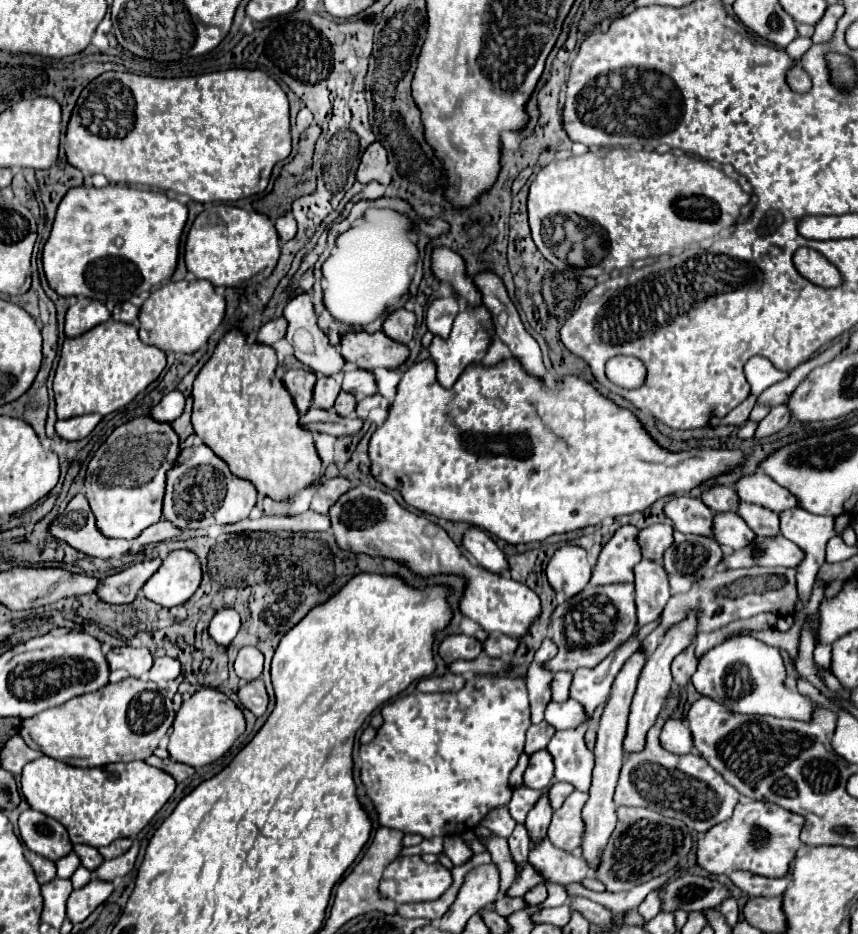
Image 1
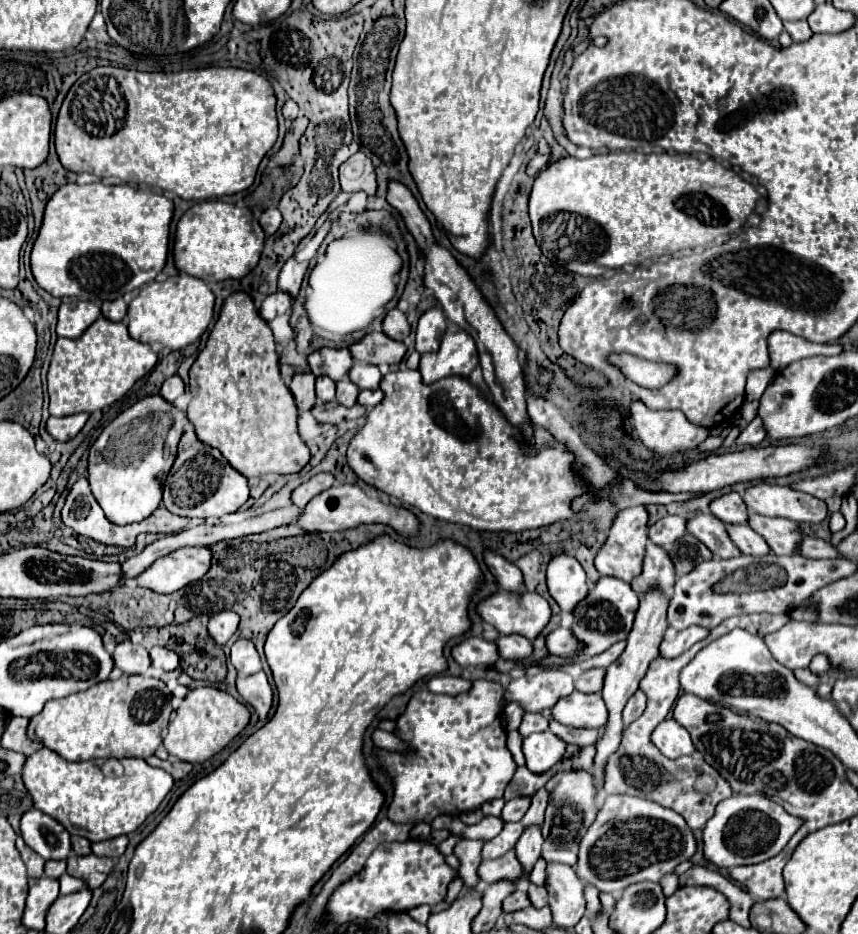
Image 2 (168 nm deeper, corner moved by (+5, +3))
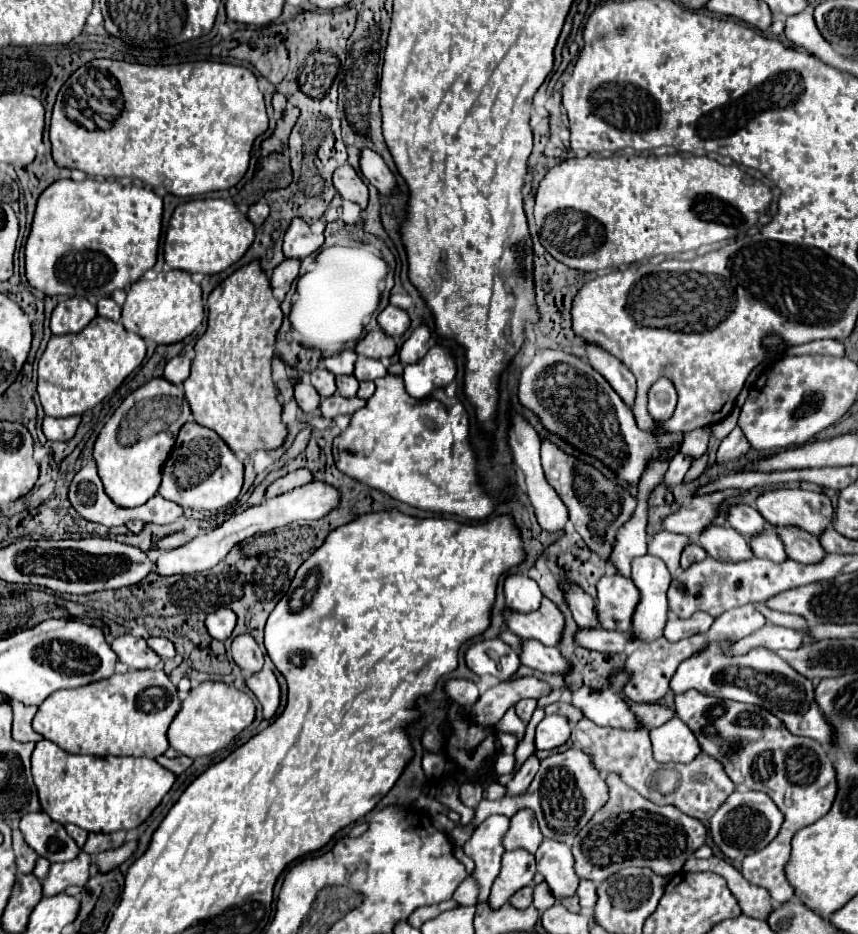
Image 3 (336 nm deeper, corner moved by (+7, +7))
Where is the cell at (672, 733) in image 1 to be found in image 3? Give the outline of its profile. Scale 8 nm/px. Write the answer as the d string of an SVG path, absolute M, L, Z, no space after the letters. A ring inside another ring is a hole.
M671 717L661 727L651 729L651 743L653 757L659 763L689 763L701 753L693 731L679 717Z

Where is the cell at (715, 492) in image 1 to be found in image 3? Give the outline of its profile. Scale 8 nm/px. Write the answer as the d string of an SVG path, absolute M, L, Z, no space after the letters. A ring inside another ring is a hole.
M749 505L729 507L727 521L735 531L739 531L745 537L753 537L765 529L765 521L763 521L761 513L757 513L757 509L753 509Z

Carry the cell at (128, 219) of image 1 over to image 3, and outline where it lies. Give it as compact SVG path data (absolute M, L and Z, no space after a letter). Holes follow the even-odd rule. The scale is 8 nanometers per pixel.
M59 179L49 185L39 201L31 233L25 243L25 275L31 287L43 291L45 295L71 295L71 297L111 297L115 289L125 289L139 281L141 275L153 269L161 239L161 217L163 201L161 197L143 187L123 187L111 181L71 181Z

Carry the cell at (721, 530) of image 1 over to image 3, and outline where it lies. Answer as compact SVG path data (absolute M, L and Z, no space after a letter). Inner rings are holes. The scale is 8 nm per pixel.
M763 531L757 537L749 537L749 547L755 557L769 559L769 561L785 561L785 549L781 539L773 531Z

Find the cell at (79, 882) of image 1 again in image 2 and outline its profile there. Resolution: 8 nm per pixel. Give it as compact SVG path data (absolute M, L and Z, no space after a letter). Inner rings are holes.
M63 875L63 877L59 879L59 883L61 883L61 893L63 893L63 895L77 893L77 891L83 887L79 879L73 879L73 877L69 877L69 875Z

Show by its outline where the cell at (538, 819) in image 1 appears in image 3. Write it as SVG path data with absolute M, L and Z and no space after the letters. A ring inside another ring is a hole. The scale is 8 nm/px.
M527 849L505 851L501 861L501 871L491 887L489 907L491 909L503 907L509 901L509 897L521 887L529 885L533 877L535 877L535 861Z

